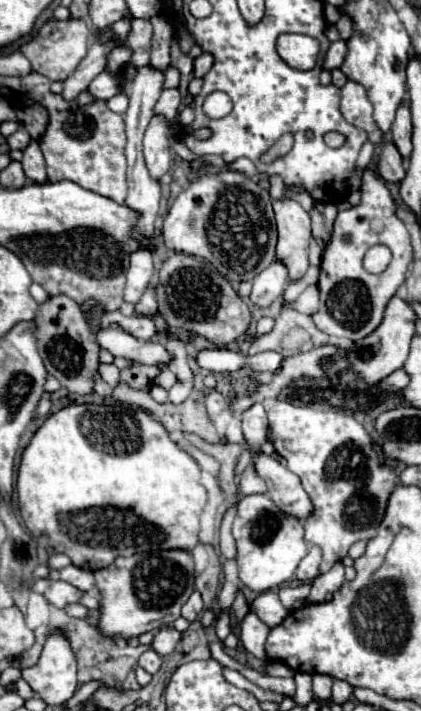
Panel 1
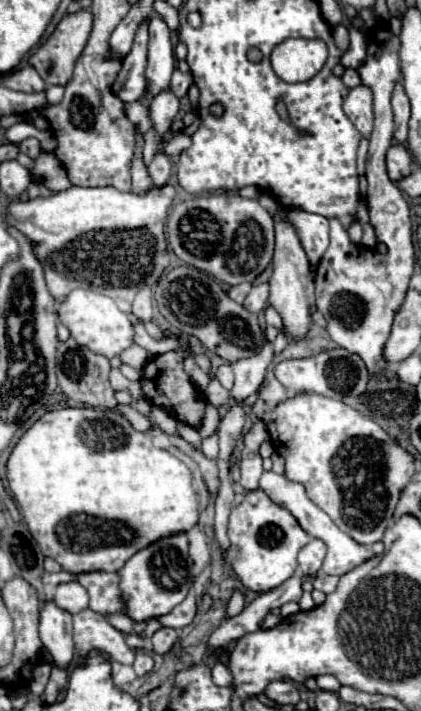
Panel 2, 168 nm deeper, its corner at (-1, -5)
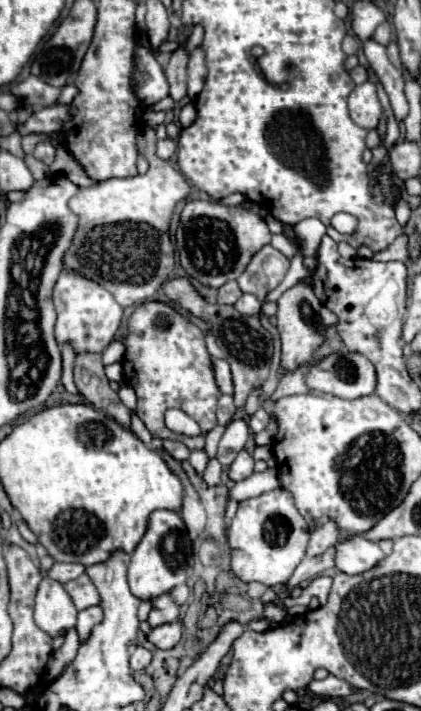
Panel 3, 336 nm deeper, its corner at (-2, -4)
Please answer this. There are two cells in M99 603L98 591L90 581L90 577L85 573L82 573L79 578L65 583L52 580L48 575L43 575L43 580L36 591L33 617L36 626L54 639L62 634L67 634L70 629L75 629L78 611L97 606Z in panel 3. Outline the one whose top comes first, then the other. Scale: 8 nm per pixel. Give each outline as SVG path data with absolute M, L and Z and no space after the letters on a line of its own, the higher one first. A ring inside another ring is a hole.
M82 573L79 578L63 583L64 589L69 594L76 611L85 610L100 603L98 591L90 577Z
M43 575L35 597L33 617L36 626L48 636L58 638L75 629L78 611L63 583Z

